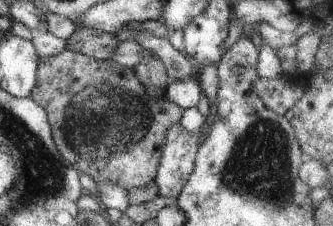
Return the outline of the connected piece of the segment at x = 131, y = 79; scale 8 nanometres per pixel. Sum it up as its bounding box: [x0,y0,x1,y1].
[27,50,184,190]

